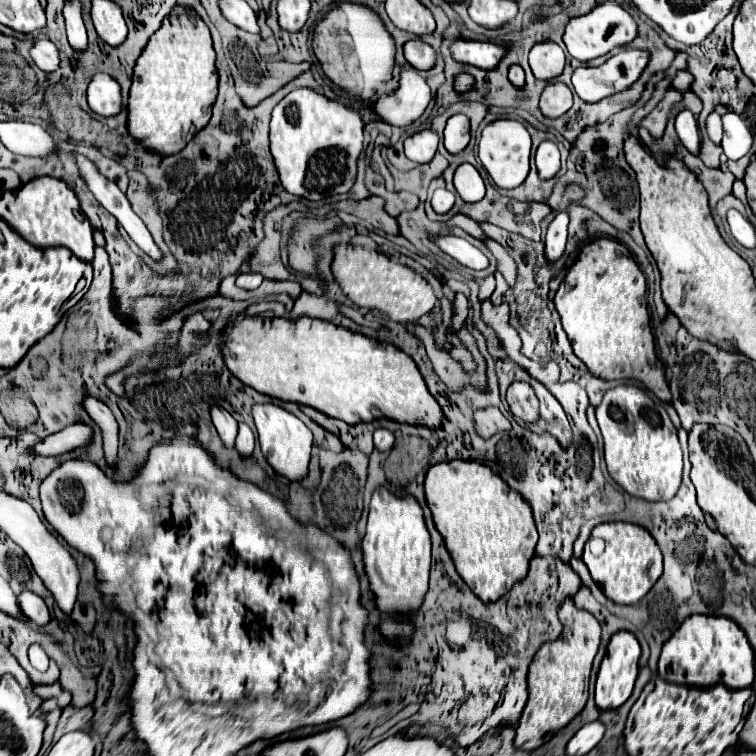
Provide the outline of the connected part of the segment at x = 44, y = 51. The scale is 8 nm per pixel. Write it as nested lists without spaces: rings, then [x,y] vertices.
[[[36,39],[34,45],[32,45],[32,49],[30,49],[30,57],[46,73],[56,71],[58,63],[60,63],[58,49],[56,49],[56,45],[50,39]]]

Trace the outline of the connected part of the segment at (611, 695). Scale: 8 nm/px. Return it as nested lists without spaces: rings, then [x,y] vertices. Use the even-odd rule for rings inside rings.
[[[618,631],[610,643],[608,653],[602,659],[596,677],[596,705],[600,709],[616,709],[632,695],[638,675],[640,645],[628,631]]]

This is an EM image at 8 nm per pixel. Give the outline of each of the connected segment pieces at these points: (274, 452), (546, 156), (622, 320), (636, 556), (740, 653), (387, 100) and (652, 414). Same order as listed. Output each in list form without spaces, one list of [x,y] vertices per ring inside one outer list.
[[[256,403],[252,407],[252,417],[254,417],[256,429],[258,429],[262,453],[266,455],[272,469],[290,481],[302,481],[308,473],[312,431],[296,415],[292,415],[290,411],[286,411],[284,407],[278,407],[274,403]]]
[[[542,141],[536,149],[536,169],[538,169],[538,177],[542,181],[546,179],[554,179],[560,171],[560,151],[556,147],[556,143],[552,141]]]
[[[606,237],[584,245],[576,263],[568,269],[554,303],[574,355],[580,357],[596,377],[606,381],[638,379],[662,403],[672,403],[664,365],[656,355],[656,343],[650,329],[646,277],[626,245]]]
[[[602,523],[592,529],[582,555],[592,579],[618,605],[638,603],[662,575],[662,551],[654,537],[634,523]]]
[[[690,615],[664,643],[658,675],[664,681],[692,687],[726,685],[730,689],[746,689],[754,681],[754,651],[744,631],[728,617]]]
[[[400,71],[398,89],[388,95],[378,95],[372,107],[362,111],[372,111],[380,117],[380,121],[396,127],[404,127],[414,123],[430,101],[430,87],[418,71]]]
[[[618,385],[606,391],[602,403],[596,407],[596,419],[604,437],[604,459],[610,477],[630,495],[646,501],[670,501],[682,483],[682,449],[678,443],[676,427],[672,425],[662,403],[650,399],[642,389],[630,385]]]

